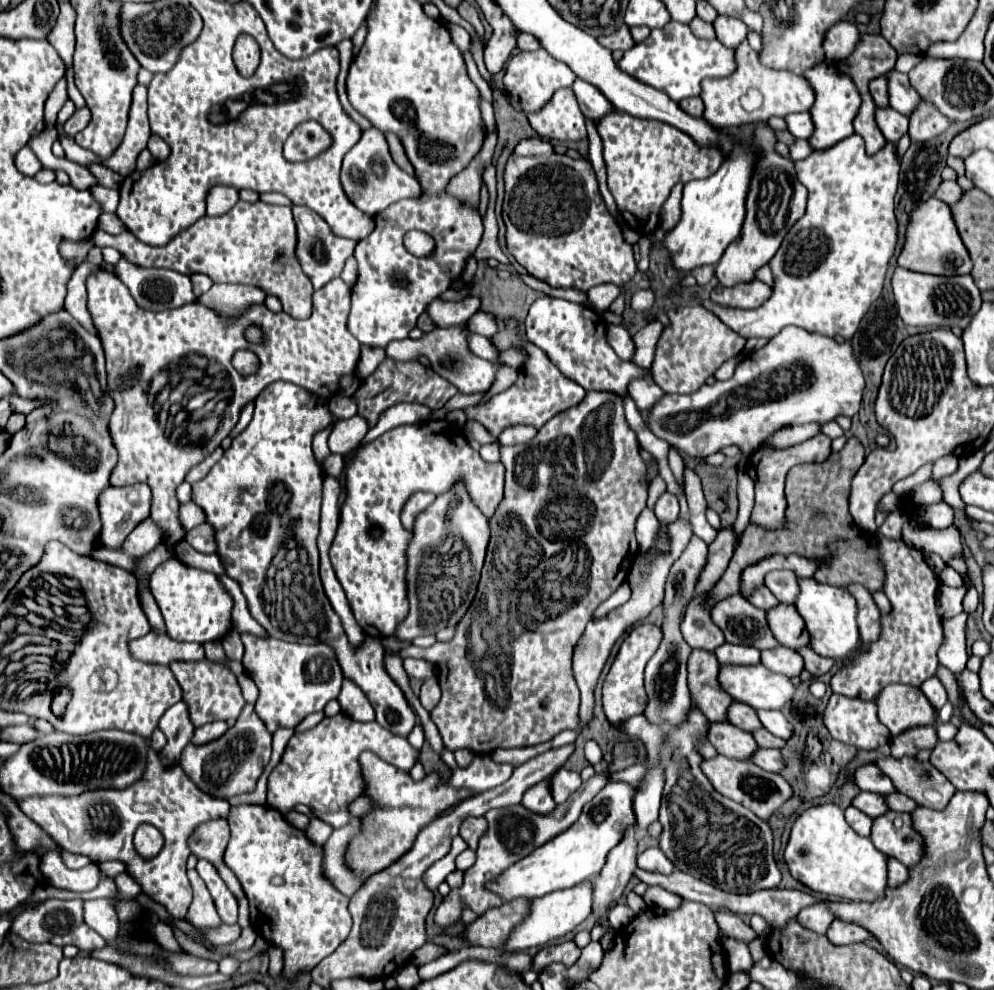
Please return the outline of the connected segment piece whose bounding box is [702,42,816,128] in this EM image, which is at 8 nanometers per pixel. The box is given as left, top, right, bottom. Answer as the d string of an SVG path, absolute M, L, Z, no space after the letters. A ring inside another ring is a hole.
M744 42L736 48L736 70L732 72L732 76L702 80L702 100L706 106L704 120L714 128L726 128L726 126L740 126L750 122L768 122L772 116L786 118L788 114L794 114L794 112L808 112L812 108L812 102L816 100L816 92L812 90L810 82L804 76L764 68L758 62L758 52L752 50L748 42ZM750 88L760 90L764 96L764 104L756 112L746 112L740 106L742 94L746 94L746 90Z

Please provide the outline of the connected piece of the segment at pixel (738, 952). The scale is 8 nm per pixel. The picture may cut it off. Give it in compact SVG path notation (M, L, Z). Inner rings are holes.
M728 938L724 944L724 954L726 954L726 966L730 972L744 972L748 970L754 962L750 958L748 946L744 942L738 942L734 938Z

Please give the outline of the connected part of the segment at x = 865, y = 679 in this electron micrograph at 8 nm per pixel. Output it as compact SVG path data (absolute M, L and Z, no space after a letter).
M878 534L878 542L880 560L886 566L884 592L892 602L892 614L882 616L882 634L880 640L870 646L870 652L842 666L830 680L834 692L868 702L874 702L888 684L918 686L926 678L932 678L938 668L938 648L942 646L942 626L934 602L940 586L938 578L928 568L922 554L902 540L888 540Z

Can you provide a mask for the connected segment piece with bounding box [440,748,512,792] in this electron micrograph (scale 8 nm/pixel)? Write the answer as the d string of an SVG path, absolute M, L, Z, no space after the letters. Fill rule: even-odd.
M444 749L440 754L443 762L450 766L450 786L456 788L468 788L472 792L484 792L484 790L492 790L500 784L504 784L510 776L512 776L512 766L504 766L504 764L496 764L490 760L490 756L474 756L474 762L468 768L460 768L455 762L453 752Z

